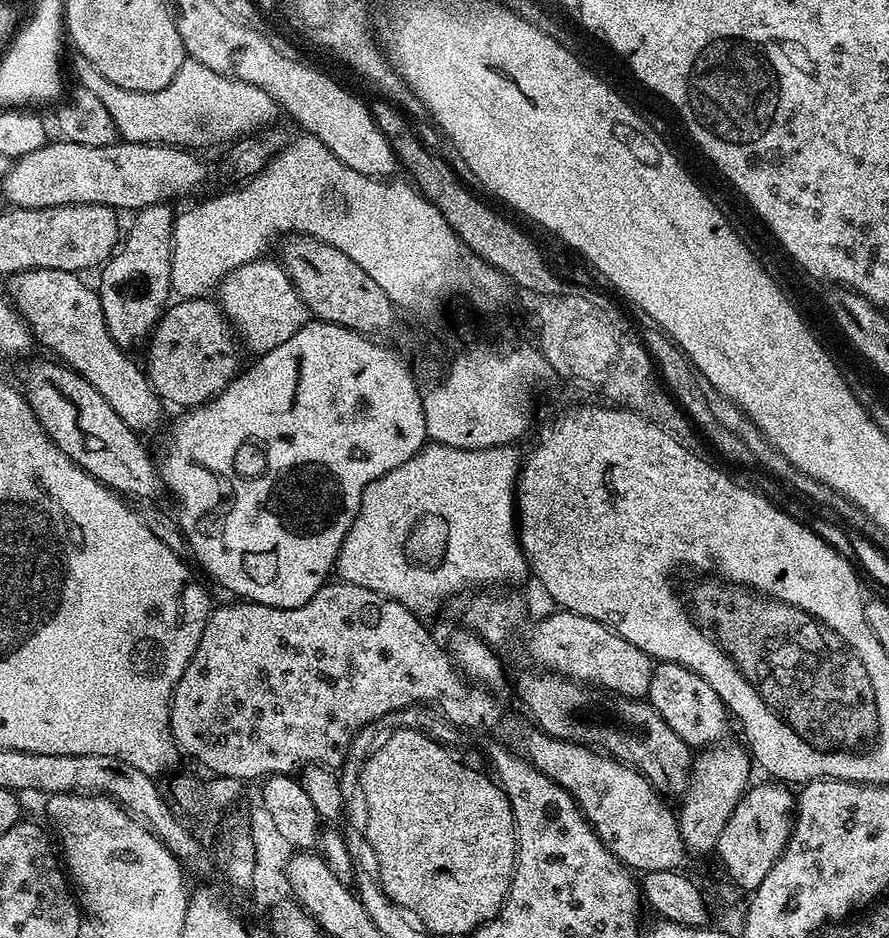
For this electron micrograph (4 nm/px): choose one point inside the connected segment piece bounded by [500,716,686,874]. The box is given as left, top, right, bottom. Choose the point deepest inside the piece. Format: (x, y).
(631, 818)

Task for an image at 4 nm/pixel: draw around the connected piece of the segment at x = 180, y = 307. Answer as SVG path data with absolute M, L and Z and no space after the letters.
M212 298L177 299L177 304L175 301L160 317L146 341L148 381L161 401L169 400L180 410L196 408L215 398L242 368L234 329L219 303L208 299Z

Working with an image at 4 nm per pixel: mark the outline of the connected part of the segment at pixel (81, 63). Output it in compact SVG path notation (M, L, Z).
M76 54L73 57L75 83L90 90L106 106L119 137L127 143L162 143L199 148L198 146L208 146L228 139L231 141L263 130L282 112L274 98L258 85L237 80L233 76L223 76L189 58L182 62L182 66L178 66L178 74L170 78L170 86L143 92L114 86L114 82L103 76L85 56Z

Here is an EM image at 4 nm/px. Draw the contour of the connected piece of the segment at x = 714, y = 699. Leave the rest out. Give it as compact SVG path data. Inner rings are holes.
M657 663L652 670L646 699L660 715L662 722L666 722L666 726L670 726L670 730L674 730L674 734L678 734L678 738L682 738L689 746L719 745L723 741L720 739L728 732L730 713L718 694L714 694L710 682L682 664Z

